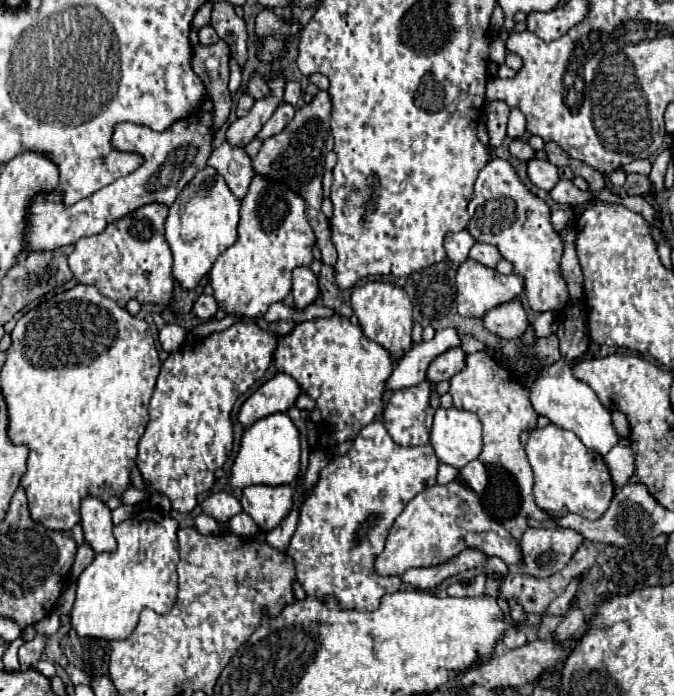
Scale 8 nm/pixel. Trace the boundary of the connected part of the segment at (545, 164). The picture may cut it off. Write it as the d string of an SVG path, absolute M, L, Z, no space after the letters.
M531 158L531 160L529 160L527 174L529 174L529 180L531 180L537 188L543 188L543 190L551 190L551 188L559 182L557 166L551 164L549 160Z

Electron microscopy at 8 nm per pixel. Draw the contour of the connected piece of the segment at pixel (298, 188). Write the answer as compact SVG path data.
M319 92L311 104L305 104L297 110L295 118L287 124L287 128L271 138L267 138L259 150L259 154L253 158L253 170L257 174L265 174L273 180L285 182L291 190L301 194L307 202L307 220L311 222L311 228L315 230L317 246L321 250L321 260L327 266L335 266L337 254L335 246L331 242L331 230L329 230L329 220L321 214L321 178L325 170L325 154L333 150L333 136L329 128L329 118L331 118L331 96L327 92Z

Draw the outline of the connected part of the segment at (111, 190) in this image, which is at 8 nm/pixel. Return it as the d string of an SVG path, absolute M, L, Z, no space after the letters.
M199 114L181 118L163 132L155 132L151 128L129 122L117 124L113 130L111 146L115 146L119 152L139 154L143 158L143 164L131 174L115 180L113 184L97 190L89 198L79 200L71 206L65 204L61 190L35 194L27 210L23 252L57 250L61 246L75 244L83 236L93 236L103 232L107 224L131 214L133 210L145 204L157 202L171 206L179 196L179 192L187 186L187 182L191 182L191 178L195 178L195 174L207 166L207 158L211 156L213 150L213 140L215 140L213 126L205 124Z

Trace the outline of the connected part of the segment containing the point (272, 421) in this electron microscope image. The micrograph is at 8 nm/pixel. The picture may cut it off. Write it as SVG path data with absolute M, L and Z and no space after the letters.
M271 414L257 420L241 438L239 454L231 468L231 484L245 488L251 484L291 484L301 468L301 442L299 430L287 414Z

